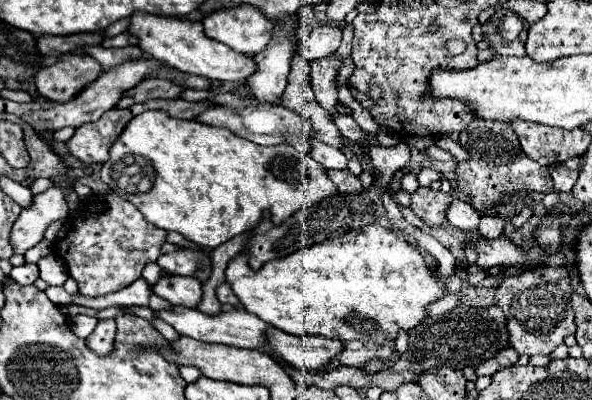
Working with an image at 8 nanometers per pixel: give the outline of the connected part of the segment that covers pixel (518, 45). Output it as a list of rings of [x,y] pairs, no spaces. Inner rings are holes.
[[[523,22],[523,32],[513,40],[513,42],[507,42],[507,44],[495,44],[495,50],[503,56],[525,56],[525,42],[527,40],[527,32],[529,24]]]

